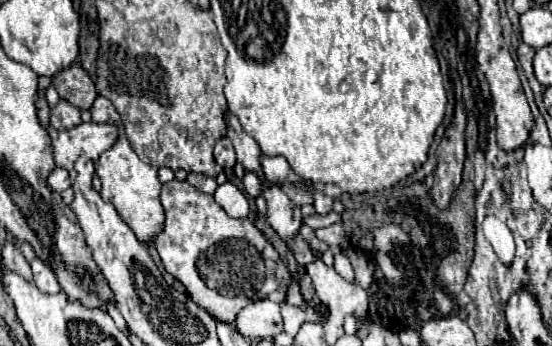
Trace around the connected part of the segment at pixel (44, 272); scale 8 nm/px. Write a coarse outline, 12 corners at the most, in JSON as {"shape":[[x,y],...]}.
{"shape":[[39,257],[31,261],[41,293],[59,293],[57,275]]}

